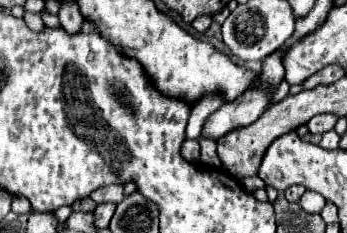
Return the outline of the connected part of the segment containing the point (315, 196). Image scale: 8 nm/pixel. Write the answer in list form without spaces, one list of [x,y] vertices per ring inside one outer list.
[[[306,192],[300,198],[300,206],[310,214],[320,214],[325,204],[325,198],[316,192]]]

